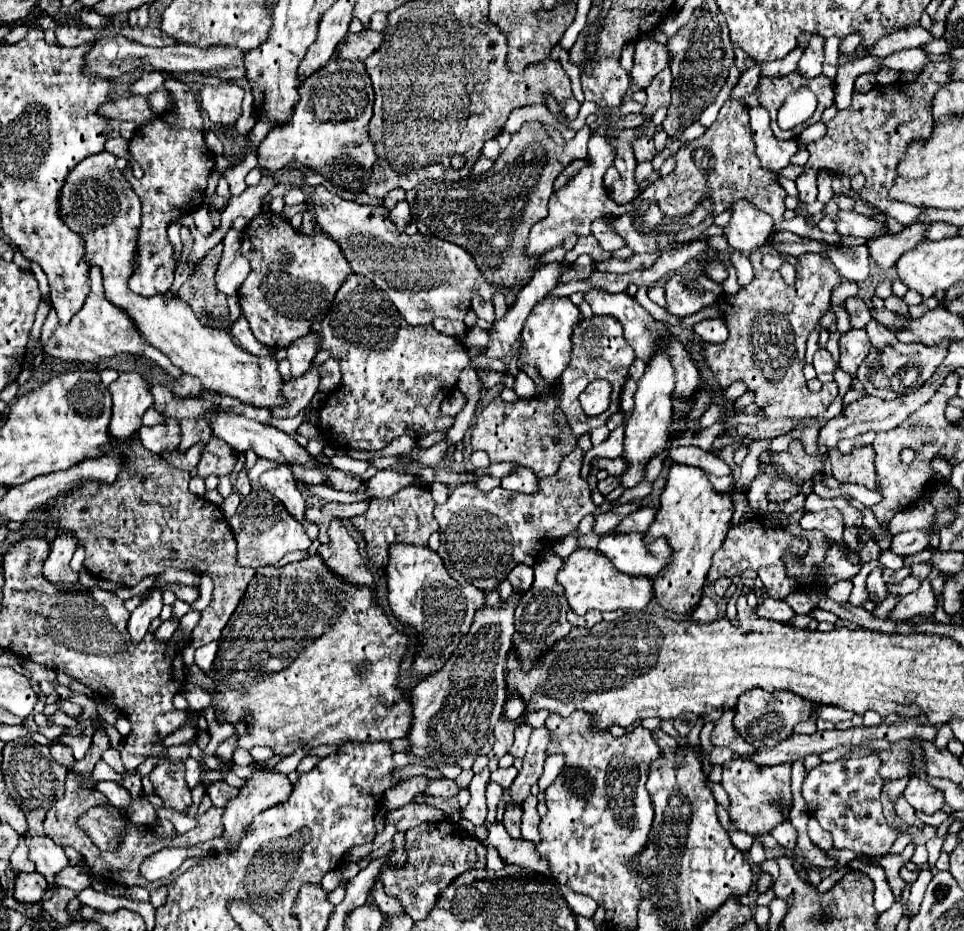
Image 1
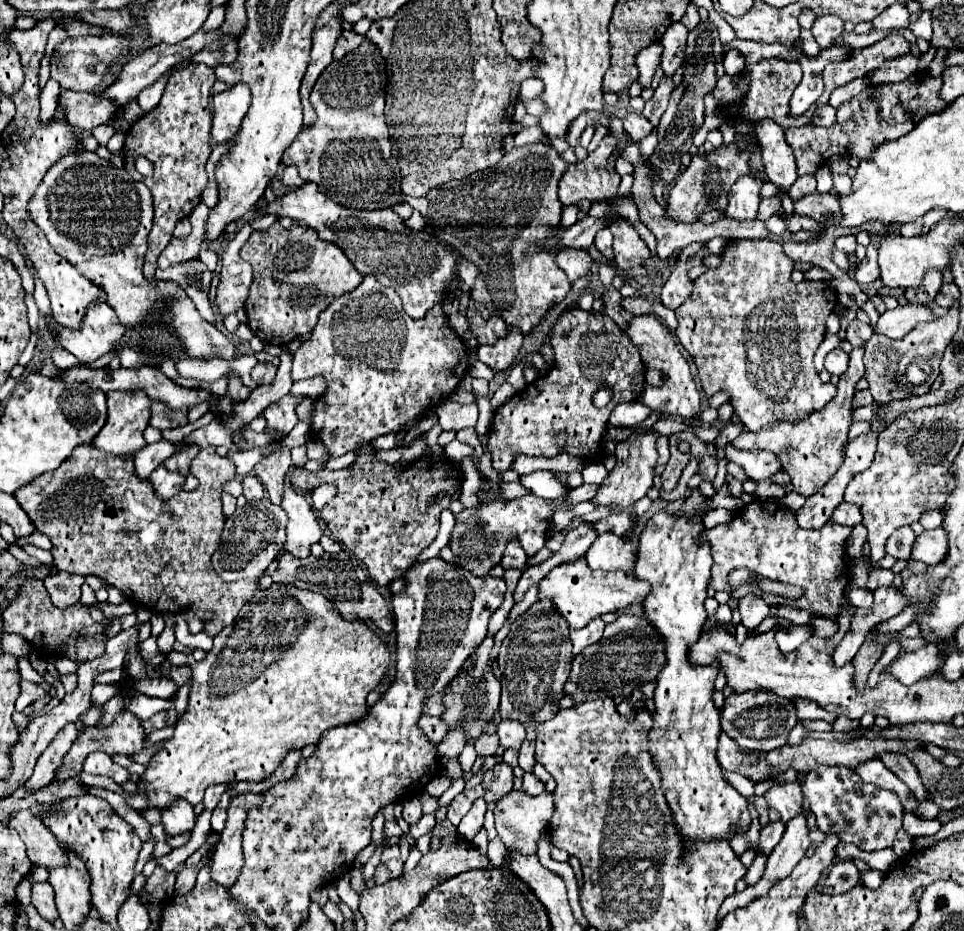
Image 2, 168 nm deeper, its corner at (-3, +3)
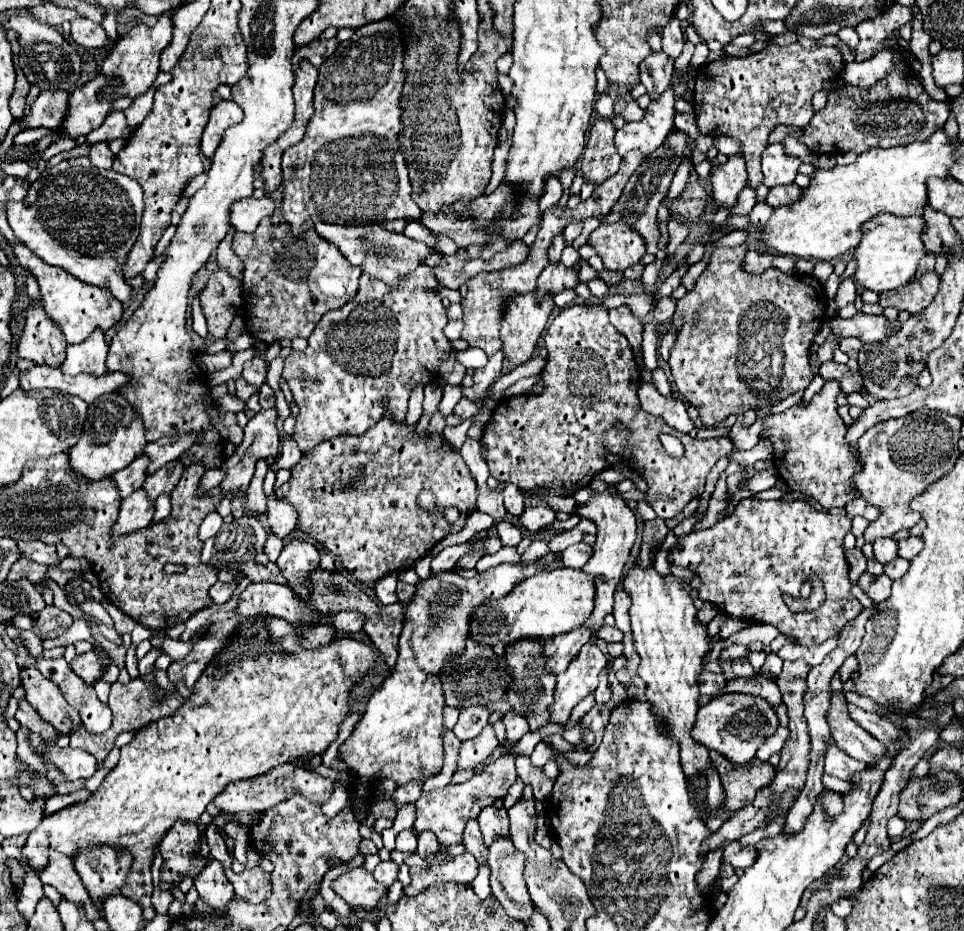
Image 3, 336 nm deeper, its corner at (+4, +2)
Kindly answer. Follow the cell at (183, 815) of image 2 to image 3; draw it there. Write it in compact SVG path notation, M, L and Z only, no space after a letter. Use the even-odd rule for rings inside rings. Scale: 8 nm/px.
M176 822L164 842L160 842L160 852L164 858L162 866L162 890L170 890L170 886L178 884L178 874L196 876L208 862L200 856L198 842L198 826L192 822Z

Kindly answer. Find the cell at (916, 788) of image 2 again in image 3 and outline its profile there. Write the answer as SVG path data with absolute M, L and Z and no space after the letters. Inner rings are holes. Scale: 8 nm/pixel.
M832 694L828 726L832 738L836 740L836 746L840 746L840 750L852 758L872 764L876 758L880 758L880 754L884 754L884 746L848 716L844 694Z

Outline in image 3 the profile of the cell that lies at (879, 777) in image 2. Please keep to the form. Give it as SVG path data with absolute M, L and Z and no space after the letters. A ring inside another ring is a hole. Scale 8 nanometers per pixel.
M830 746L826 750L826 764L824 764L824 772L842 780L852 778L852 774L856 774L856 770L864 770L864 762L850 758L848 754L844 754L838 746Z

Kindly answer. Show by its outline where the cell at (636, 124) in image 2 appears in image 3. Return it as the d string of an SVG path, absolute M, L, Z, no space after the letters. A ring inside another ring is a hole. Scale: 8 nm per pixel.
M618 100L616 102L616 106L614 106L614 114L616 114L616 110L622 110L618 116L622 116L624 118L624 122L638 122L638 120L642 120L642 116L644 116L644 110L636 104L636 100ZM622 106L626 106L624 110L622 110Z

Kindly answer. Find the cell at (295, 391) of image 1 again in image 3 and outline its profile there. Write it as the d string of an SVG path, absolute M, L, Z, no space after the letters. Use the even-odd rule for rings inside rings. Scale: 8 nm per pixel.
M276 408L260 410L244 428L244 440L236 448L234 456L224 462L228 476L220 484L224 494L244 492L252 480L254 466L262 458L276 458L280 448L278 412Z

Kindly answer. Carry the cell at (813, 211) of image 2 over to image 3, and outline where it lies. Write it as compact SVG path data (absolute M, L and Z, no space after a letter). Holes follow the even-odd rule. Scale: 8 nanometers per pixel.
M798 184L776 186L776 188L772 188L772 190L768 192L766 204L770 204L772 208L776 208L776 206L784 206L784 204L792 204L792 202L798 202L802 192L804 192L804 190L802 190Z

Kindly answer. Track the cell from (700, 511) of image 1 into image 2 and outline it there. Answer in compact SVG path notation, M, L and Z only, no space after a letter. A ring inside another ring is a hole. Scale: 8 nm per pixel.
M695 489L683 503L683 517L673 517L665 511L653 515L641 531L633 569L637 579L651 585L649 595L643 599L643 611L651 627L663 639L667 653L667 661L657 675L655 723L649 733L649 751L661 771L661 789L687 843L709 839L731 841L731 827L739 823L739 833L745 833L751 823L747 799L729 785L715 757L721 727L719 709L715 709L711 695L719 663L693 667L687 657L691 645L701 637L707 623L703 601L707 599L707 583L713 565L709 545L695 545L697 537L703 533L703 525L701 517L693 515L695 507L703 501L705 497Z

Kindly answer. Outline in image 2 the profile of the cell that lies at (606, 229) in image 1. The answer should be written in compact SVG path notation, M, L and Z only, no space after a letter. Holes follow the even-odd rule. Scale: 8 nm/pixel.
M615 221L609 229L613 233L613 253L619 269L627 271L643 265L649 259L651 253L633 225L627 221Z

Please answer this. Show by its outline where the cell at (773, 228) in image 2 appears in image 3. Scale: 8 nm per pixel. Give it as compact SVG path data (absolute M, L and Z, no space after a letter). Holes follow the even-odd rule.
M732 230L732 232L722 234L716 240L716 246L738 246L738 244L746 242L746 238L748 238L748 232L746 230Z

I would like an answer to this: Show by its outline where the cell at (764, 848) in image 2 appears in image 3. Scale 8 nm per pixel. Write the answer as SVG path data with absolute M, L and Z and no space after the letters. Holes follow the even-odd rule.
M732 840L724 846L724 862L730 862L734 868L748 868L756 862L756 846L742 846L740 840Z

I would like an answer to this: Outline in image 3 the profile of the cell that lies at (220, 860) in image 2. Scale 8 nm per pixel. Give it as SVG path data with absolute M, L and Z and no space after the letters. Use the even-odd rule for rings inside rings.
M214 858L194 878L194 886L200 894L200 898L216 910L224 910L226 904L234 898L234 888L232 888L232 882L226 878L224 866L222 866L222 862L218 862Z

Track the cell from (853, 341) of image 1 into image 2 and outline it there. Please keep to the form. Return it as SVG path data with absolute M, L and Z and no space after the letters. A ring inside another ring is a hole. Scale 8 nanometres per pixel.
M853 349L849 357L851 357L849 369L839 377L837 395L823 409L807 415L807 419L801 419L797 423L779 421L775 425L761 429L759 433L751 433L751 431L741 433L733 441L735 449L745 449L745 451L747 449L749 451L751 449L753 451L765 449L765 451L775 453L779 457L783 469L789 473L795 491L803 497L809 497L817 489L821 489L837 473L837 469L845 461L845 447L849 443L847 433L849 433L849 425L853 421L853 417L851 417L853 391L855 391L855 383L865 375L865 371L863 371L863 349Z

